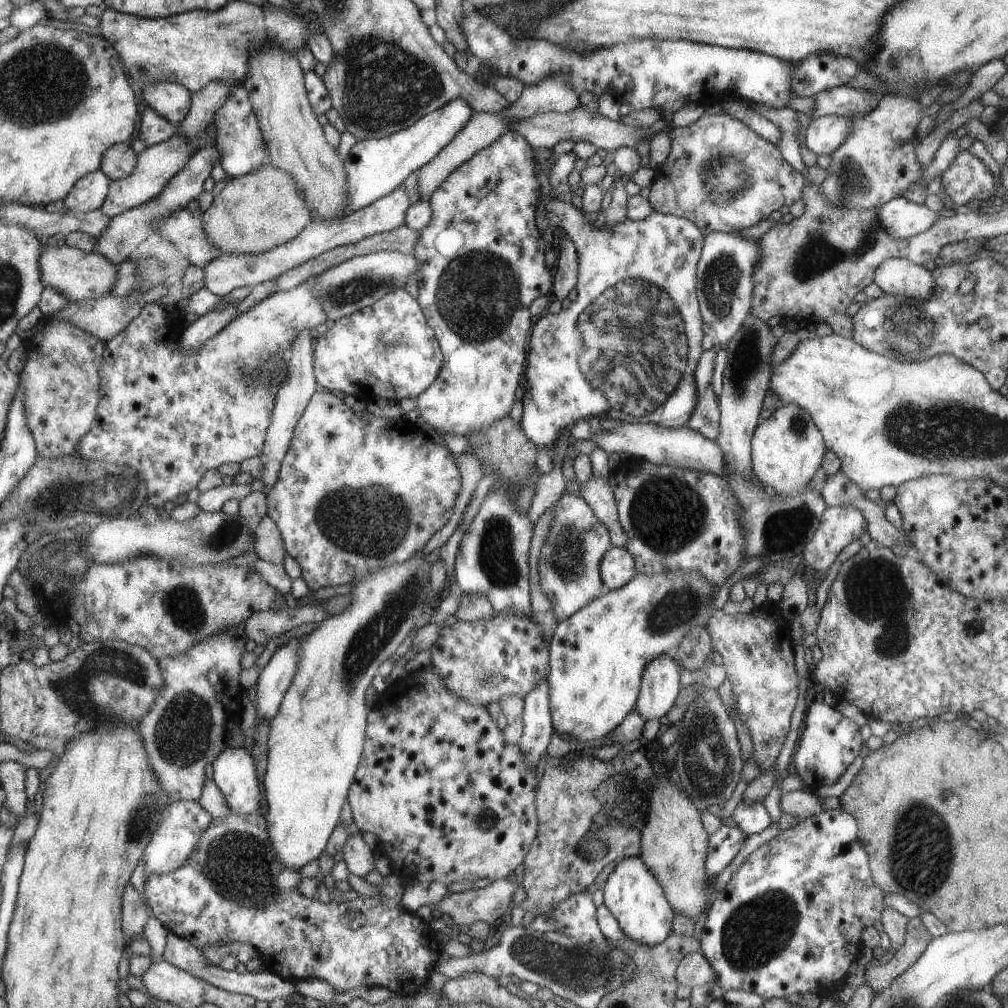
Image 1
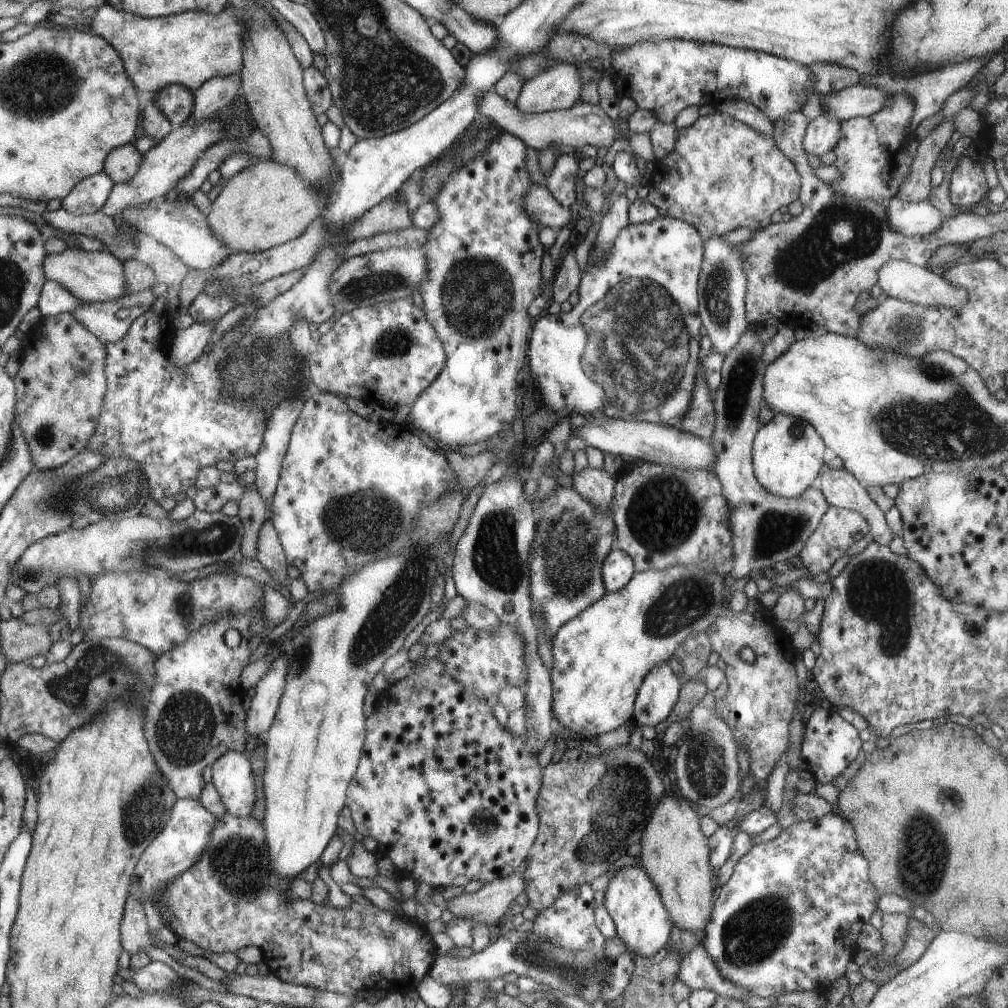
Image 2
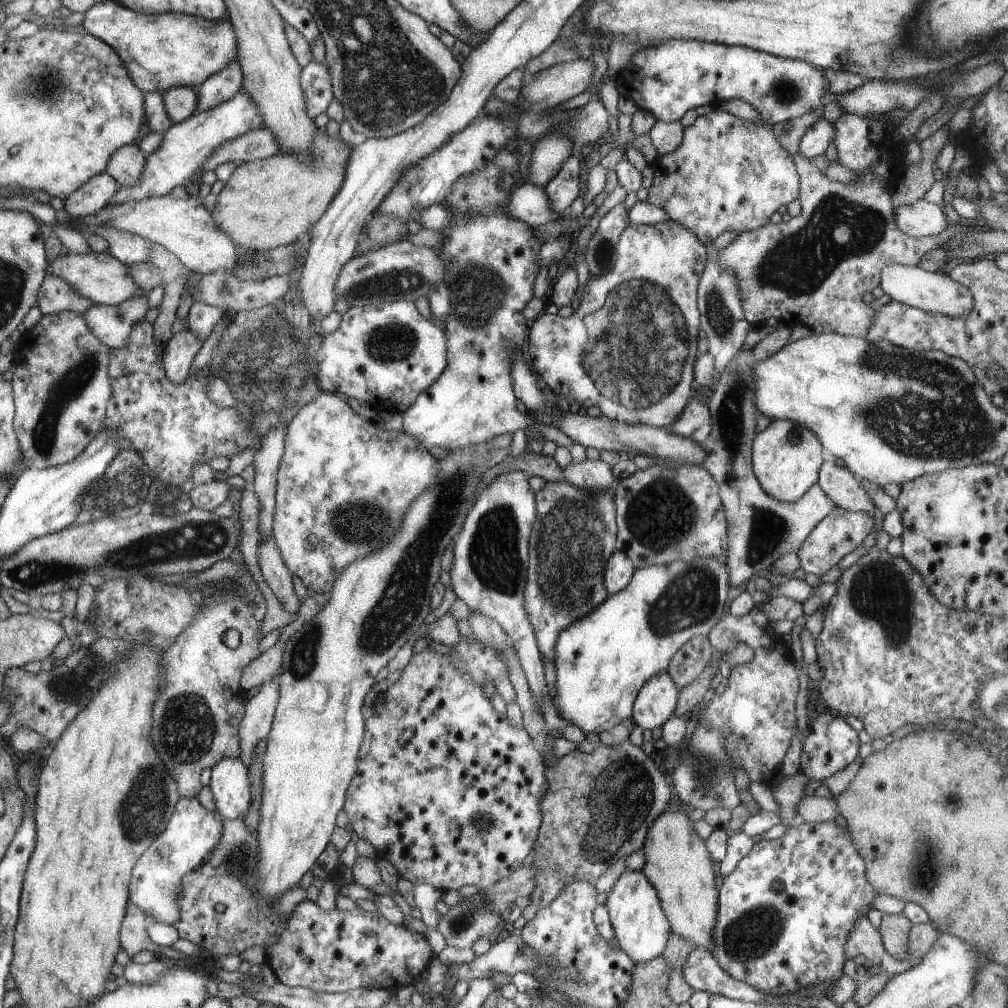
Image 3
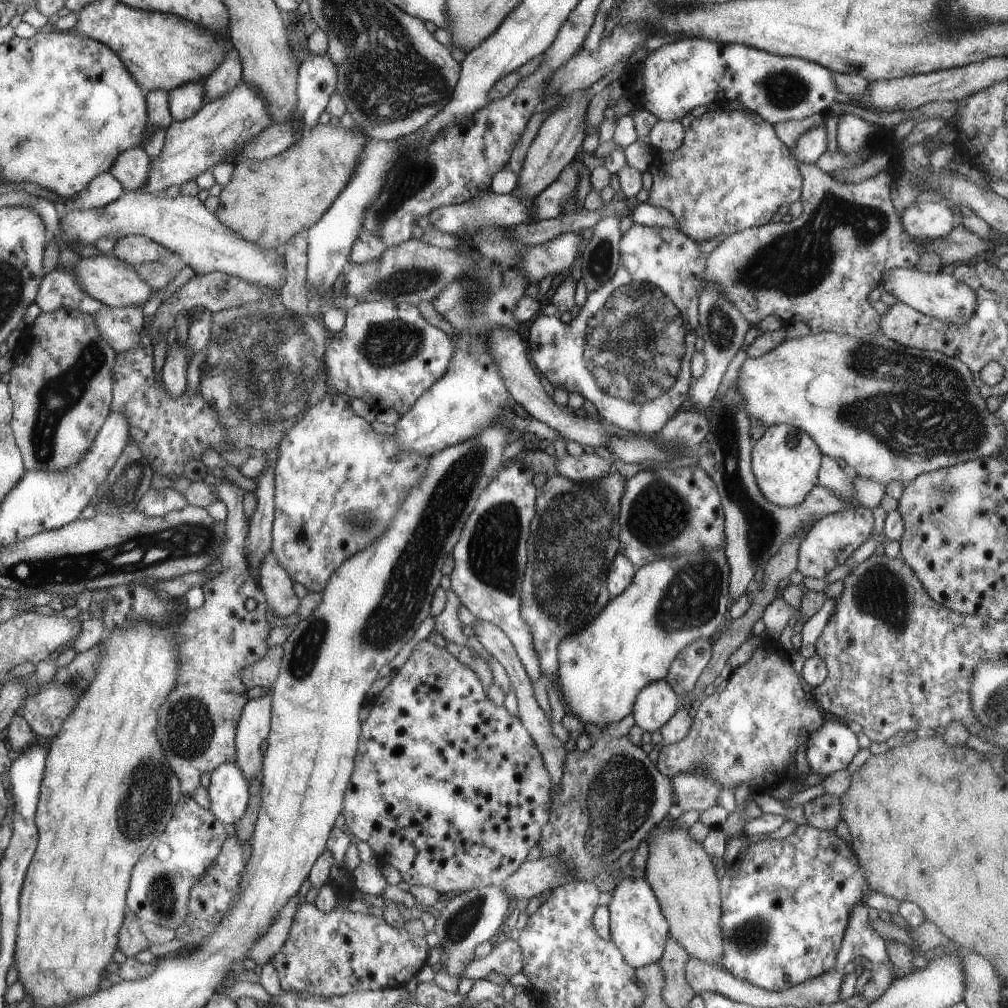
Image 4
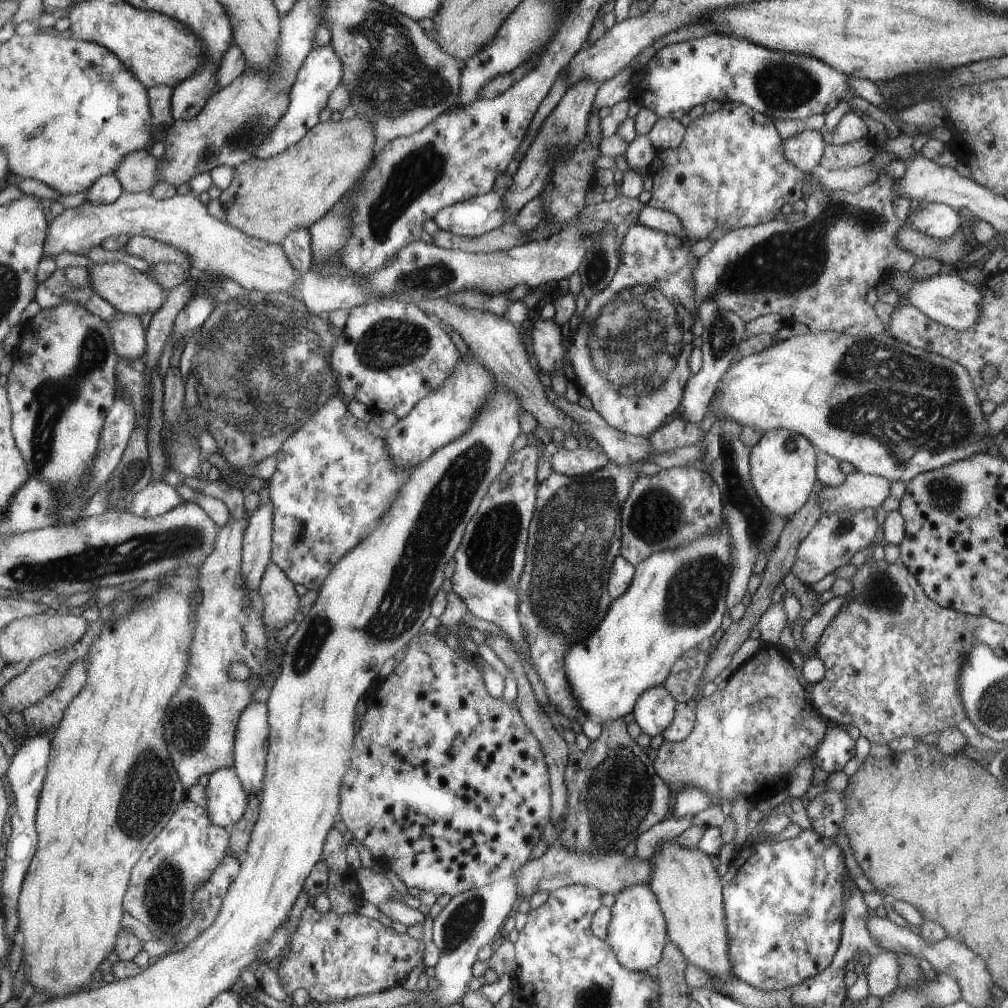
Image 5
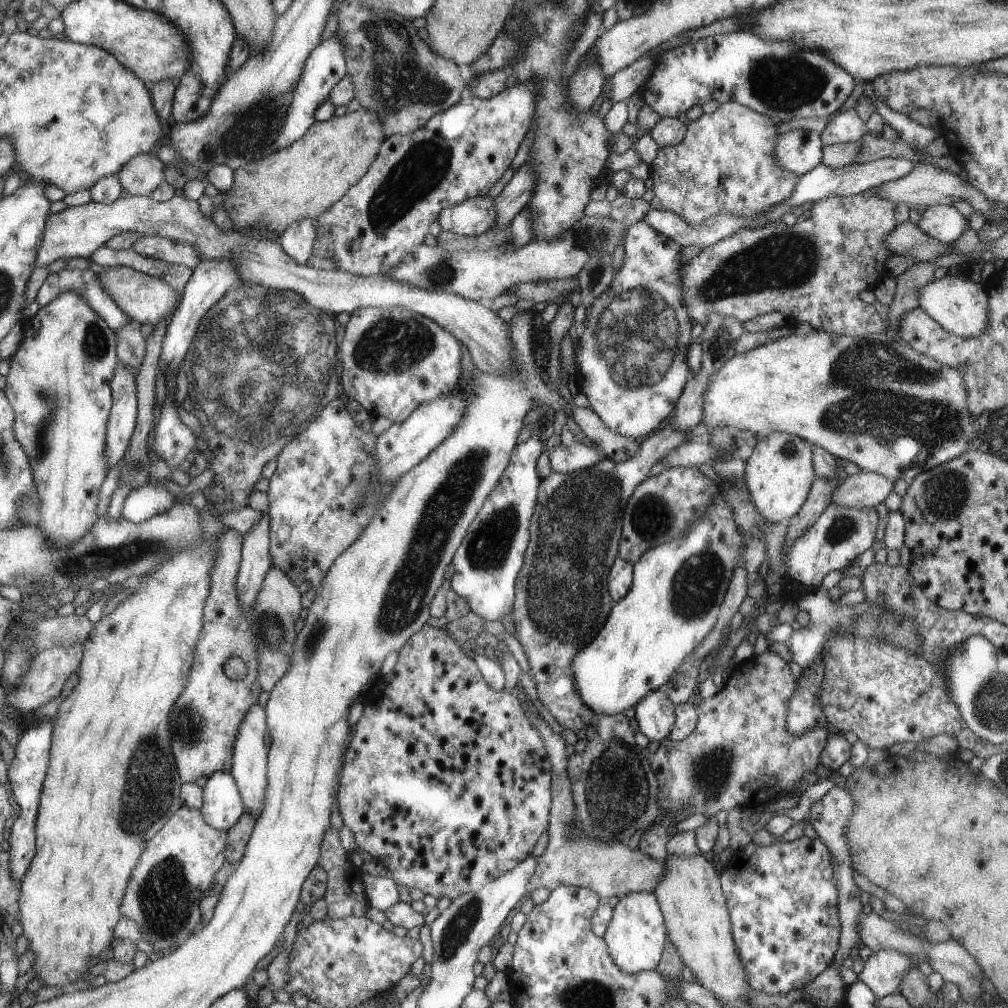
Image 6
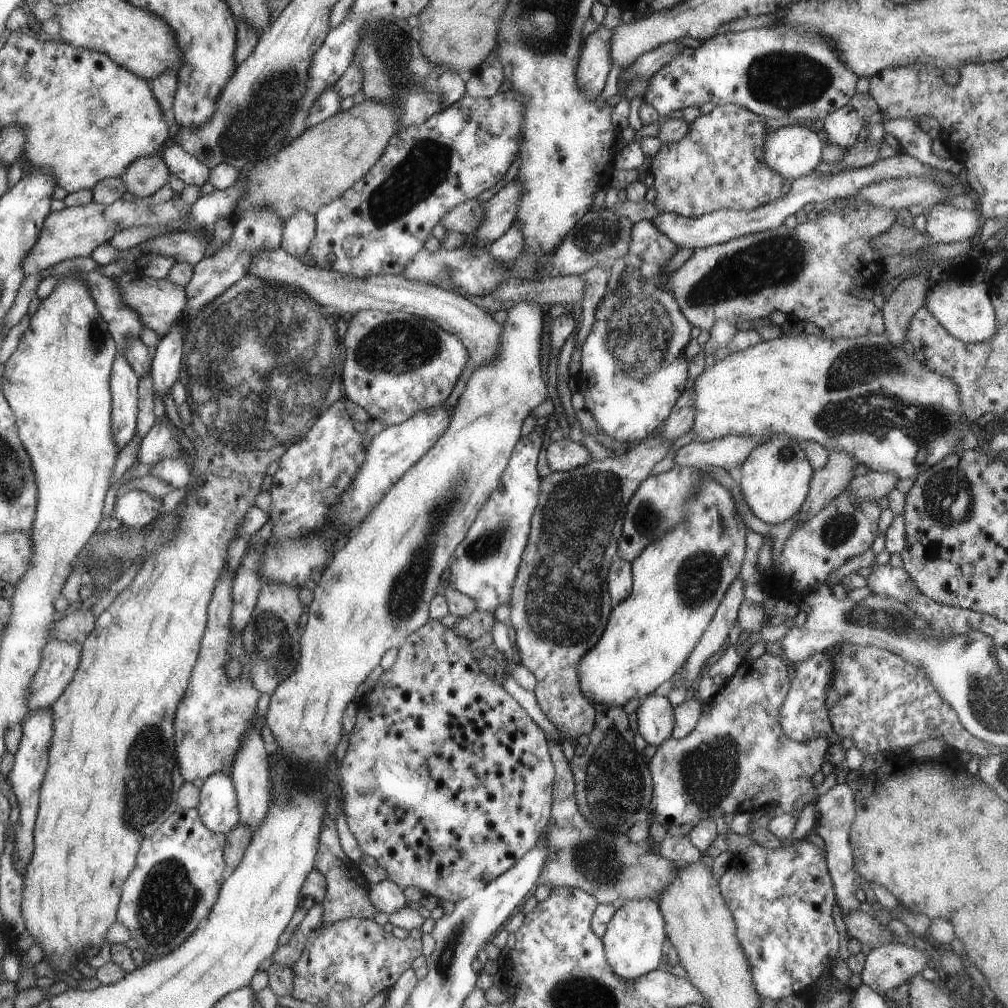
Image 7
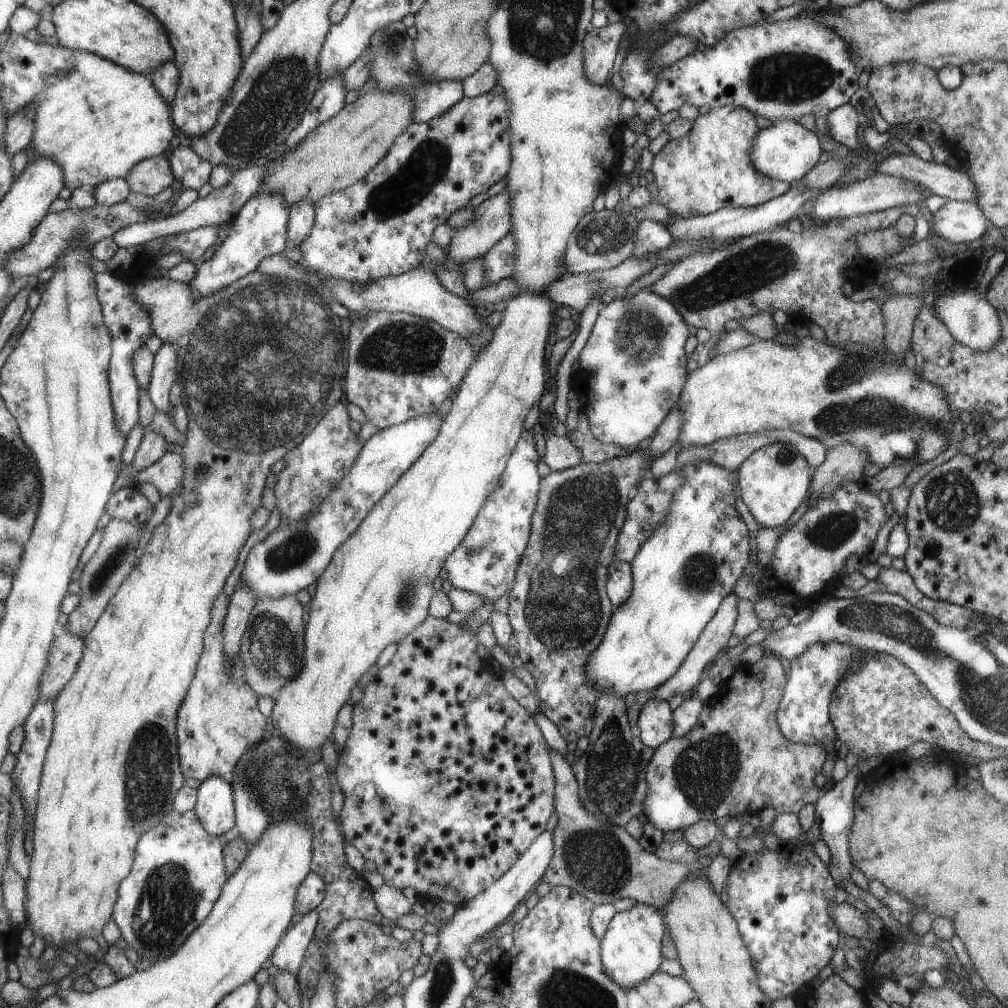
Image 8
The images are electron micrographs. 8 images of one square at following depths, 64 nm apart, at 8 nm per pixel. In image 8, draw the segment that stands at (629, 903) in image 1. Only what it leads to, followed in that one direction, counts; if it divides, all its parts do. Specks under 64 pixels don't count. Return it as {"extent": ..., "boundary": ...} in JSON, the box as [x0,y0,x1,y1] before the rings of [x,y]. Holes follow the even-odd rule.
{"extent":[600,903,666,987],"boundary":[[[635,903],[631,908],[616,912],[608,930],[600,938],[600,958],[605,974],[620,987],[634,987],[638,982],[657,972],[661,964],[661,938],[666,929],[664,920],[654,906]]]}

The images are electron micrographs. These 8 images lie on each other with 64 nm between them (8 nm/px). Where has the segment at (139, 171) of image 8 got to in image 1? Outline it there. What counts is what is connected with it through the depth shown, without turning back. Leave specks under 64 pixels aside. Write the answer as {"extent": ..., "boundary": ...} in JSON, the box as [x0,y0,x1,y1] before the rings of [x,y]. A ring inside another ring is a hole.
{"extent":[100,139,137,181],"boundary":[[[129,139],[125,142],[113,145],[104,152],[103,162],[100,170],[103,171],[112,181],[128,176],[136,164],[137,154],[131,148]]]}

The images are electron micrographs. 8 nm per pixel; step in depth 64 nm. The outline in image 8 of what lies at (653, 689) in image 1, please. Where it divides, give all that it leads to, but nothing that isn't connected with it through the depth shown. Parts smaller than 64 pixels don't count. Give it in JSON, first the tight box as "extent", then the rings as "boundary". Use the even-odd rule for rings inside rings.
{"extent":[636,700,672,748],"boundary":[[[647,700],[641,707],[637,721],[636,734],[649,748],[655,748],[672,736],[672,710],[667,701]]]}

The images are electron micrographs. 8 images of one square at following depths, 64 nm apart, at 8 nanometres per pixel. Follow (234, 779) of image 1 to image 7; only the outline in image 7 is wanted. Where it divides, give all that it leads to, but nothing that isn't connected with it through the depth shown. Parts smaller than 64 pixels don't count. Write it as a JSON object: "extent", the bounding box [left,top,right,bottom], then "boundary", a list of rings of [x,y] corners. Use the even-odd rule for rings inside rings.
{"extent":[197,772,239,835],"boundary":[[[217,772],[205,778],[198,800],[197,814],[209,831],[227,835],[238,824],[239,807],[230,775]]]}

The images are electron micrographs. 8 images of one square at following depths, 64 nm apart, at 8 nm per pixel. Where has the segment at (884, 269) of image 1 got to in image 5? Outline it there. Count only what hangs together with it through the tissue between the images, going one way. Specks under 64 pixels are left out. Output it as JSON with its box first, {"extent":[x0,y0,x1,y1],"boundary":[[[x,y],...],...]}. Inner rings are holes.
{"extent":[887,272,982,331],"boundary":[[[891,272],[887,279],[892,290],[903,295],[909,306],[917,307],[924,315],[928,315],[931,320],[941,323],[954,331],[967,330],[979,314],[981,314],[982,294],[979,288],[974,287],[969,282],[964,282],[957,277],[955,272],[946,274],[934,274],[924,279],[912,279],[906,272]]]}

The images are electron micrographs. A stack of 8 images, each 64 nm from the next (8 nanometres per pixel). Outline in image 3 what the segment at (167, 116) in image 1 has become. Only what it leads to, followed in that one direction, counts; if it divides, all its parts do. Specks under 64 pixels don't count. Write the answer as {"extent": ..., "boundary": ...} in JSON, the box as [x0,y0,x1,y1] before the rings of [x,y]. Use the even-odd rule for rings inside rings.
{"extent":[162,86,198,123],"boundary":[[[172,86],[162,92],[164,109],[173,123],[191,117],[198,100],[196,89],[190,86]]]}

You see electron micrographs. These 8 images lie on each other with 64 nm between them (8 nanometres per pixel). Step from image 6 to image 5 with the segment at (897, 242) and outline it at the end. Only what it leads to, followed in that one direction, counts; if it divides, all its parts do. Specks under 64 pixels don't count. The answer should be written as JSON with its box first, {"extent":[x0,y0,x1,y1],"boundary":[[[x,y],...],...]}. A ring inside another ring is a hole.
{"extent":[896,222,970,264],"boundary":[[[905,222],[900,225],[896,241],[906,252],[911,251],[915,256],[937,259],[941,263],[952,264],[970,251],[970,244],[963,239],[961,229],[947,238],[931,238],[912,229]]]}

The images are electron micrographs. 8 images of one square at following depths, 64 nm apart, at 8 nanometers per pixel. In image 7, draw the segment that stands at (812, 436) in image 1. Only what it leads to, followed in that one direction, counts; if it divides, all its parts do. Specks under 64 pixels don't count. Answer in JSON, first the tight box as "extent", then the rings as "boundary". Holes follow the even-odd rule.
{"extent":[740,434,812,525],"boundary":[[[772,434],[749,452],[741,466],[740,493],[753,516],[765,524],[775,525],[793,516],[802,506],[812,466],[801,450],[799,440],[784,434]]]}

